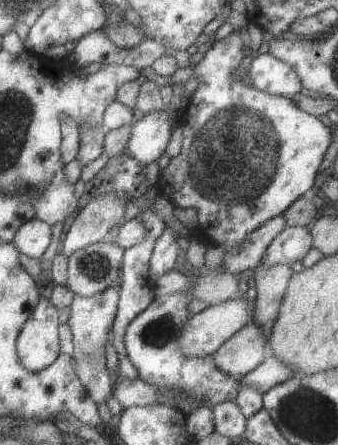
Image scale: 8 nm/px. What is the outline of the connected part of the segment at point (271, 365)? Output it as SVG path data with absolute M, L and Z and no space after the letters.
M270 353L255 371L251 371L249 375L245 375L240 381L241 386L249 385L249 387L255 387L255 389L259 389L263 393L268 393L277 385L291 379L291 377L296 377L295 371L291 367L283 365L279 357Z

